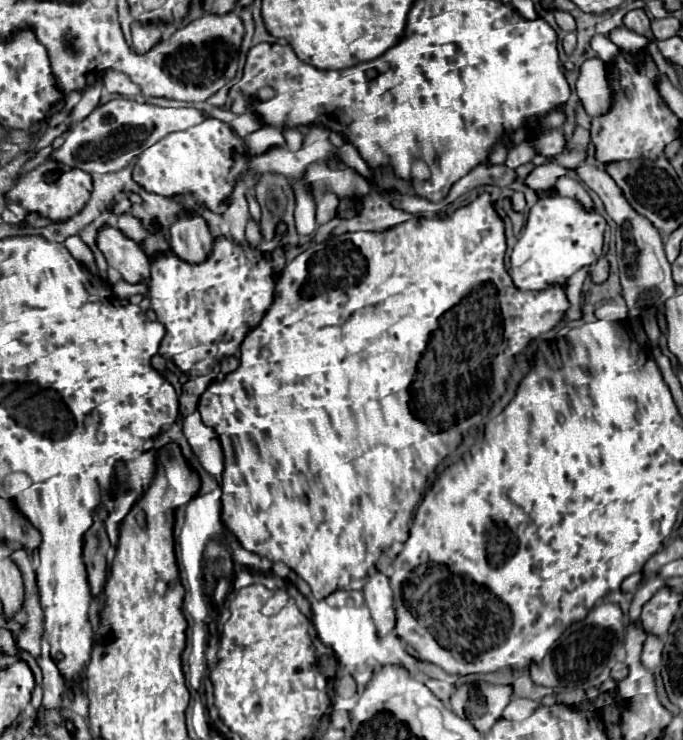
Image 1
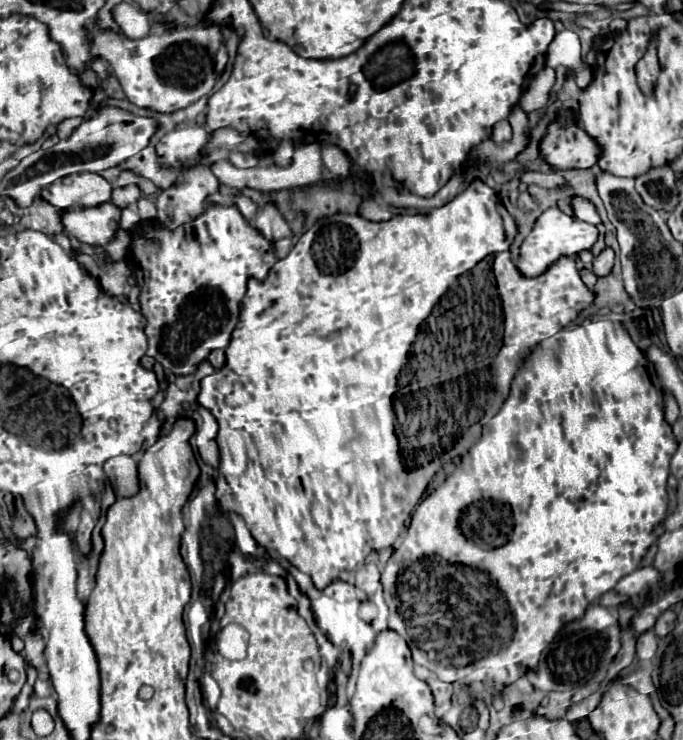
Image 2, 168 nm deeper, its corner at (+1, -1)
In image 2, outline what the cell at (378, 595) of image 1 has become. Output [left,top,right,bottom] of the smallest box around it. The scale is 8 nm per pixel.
[355,563,380,595]

